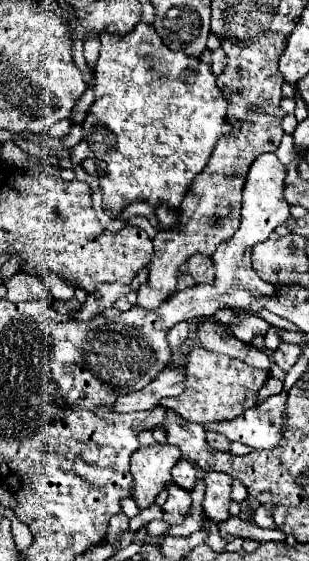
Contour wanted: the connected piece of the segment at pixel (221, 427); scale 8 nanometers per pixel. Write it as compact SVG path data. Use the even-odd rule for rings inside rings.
M287 390L267 398L263 404L245 410L231 422L211 422L205 424L205 430L225 434L231 442L237 440L251 448L273 448L279 444L283 426L285 426L285 404Z

